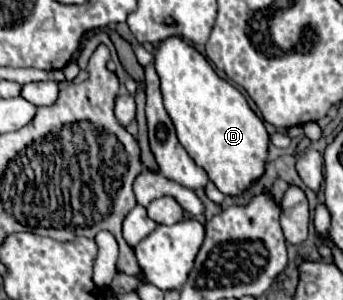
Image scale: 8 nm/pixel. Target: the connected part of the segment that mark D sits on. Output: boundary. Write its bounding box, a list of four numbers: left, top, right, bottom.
[155,36,269,196]

